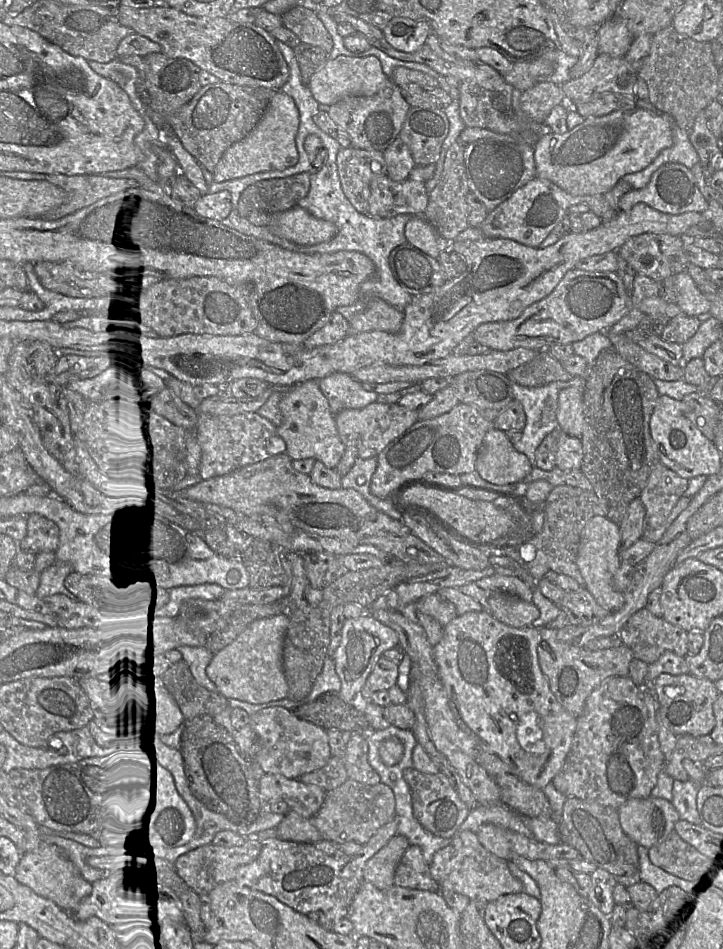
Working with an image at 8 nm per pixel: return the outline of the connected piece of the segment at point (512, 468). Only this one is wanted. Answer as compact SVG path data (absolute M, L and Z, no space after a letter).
M490 429L478 451L475 470L482 479L498 485L523 481L532 471L528 457L516 450L505 431Z

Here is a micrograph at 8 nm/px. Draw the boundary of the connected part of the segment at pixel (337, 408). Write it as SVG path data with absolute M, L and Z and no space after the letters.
M335 372L319 379L318 384L334 416L344 409L361 409L377 402L378 394L365 390L349 374Z

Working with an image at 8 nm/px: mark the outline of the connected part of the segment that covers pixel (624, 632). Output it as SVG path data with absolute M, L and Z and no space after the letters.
M646 607L634 613L620 631L623 644L633 651L634 658L647 664L655 662L665 651L672 651L681 657L689 655L687 634L684 629L667 622L663 617L653 615Z

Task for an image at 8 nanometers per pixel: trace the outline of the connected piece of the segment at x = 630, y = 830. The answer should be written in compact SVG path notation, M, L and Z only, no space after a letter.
M652 796L630 799L617 811L625 834L648 849L664 841L680 819L671 801Z

